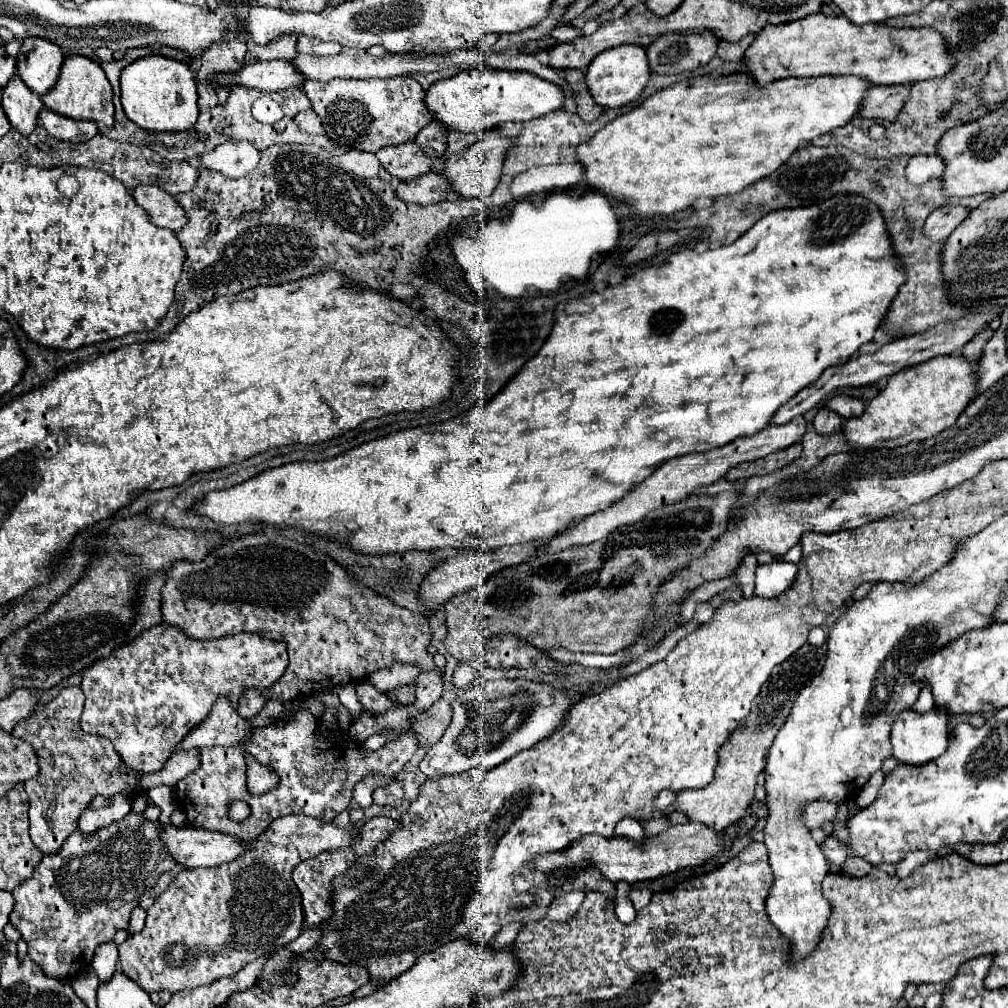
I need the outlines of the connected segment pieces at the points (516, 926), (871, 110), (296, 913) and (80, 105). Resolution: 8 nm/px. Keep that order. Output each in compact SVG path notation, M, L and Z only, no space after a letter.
M517 921L517 923L509 923L509 925L505 925L505 927L501 927L501 931L495 935L495 939L493 939L493 945L489 947L489 949L497 949L497 951L501 951L501 949L507 949L513 941L515 941L515 937L517 937L517 931L521 929L521 923Z
M873 85L861 105L859 115L867 119L887 119L893 121L903 103L909 99L909 85Z
M285 815L275 819L265 829L265 833L261 833L253 843L249 843L249 847L245 847L237 859L213 869L183 869L173 879L169 889L163 891L147 909L143 931L131 935L125 943L119 945L123 973L147 993L163 989L177 993L187 987L209 985L221 977L231 977L257 957L289 945L305 931L301 893L297 887L291 887L291 871L301 861L323 851L349 847L355 837L357 827L339 829L333 823L321 823L313 817Z
M67 55L65 63L61 65L59 73L59 83L53 85L51 91L47 91L41 101L47 109L53 109L59 115L71 117L71 119L85 119L85 121L95 121L101 127L111 127L113 125L113 91L109 85L109 79L105 71L101 71L99 63L83 57L83 55Z

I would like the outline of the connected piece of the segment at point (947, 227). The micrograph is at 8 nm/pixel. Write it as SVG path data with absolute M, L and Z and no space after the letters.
M963 205L939 207L927 217L923 231L931 241L945 241L947 235L955 231L955 227L967 217L969 211L971 207L963 207Z

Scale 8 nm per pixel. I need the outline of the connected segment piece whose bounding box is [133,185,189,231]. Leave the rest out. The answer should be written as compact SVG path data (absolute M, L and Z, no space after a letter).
M139 185L133 189L135 201L151 215L157 227L169 227L179 231L187 225L185 209L177 203L177 199L155 185Z

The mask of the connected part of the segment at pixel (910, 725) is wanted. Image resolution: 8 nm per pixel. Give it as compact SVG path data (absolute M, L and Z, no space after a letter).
M911 709L903 711L897 721L893 723L891 743L893 743L893 757L905 765L925 765L947 751L947 719L945 711L929 711L929 713L913 713Z

